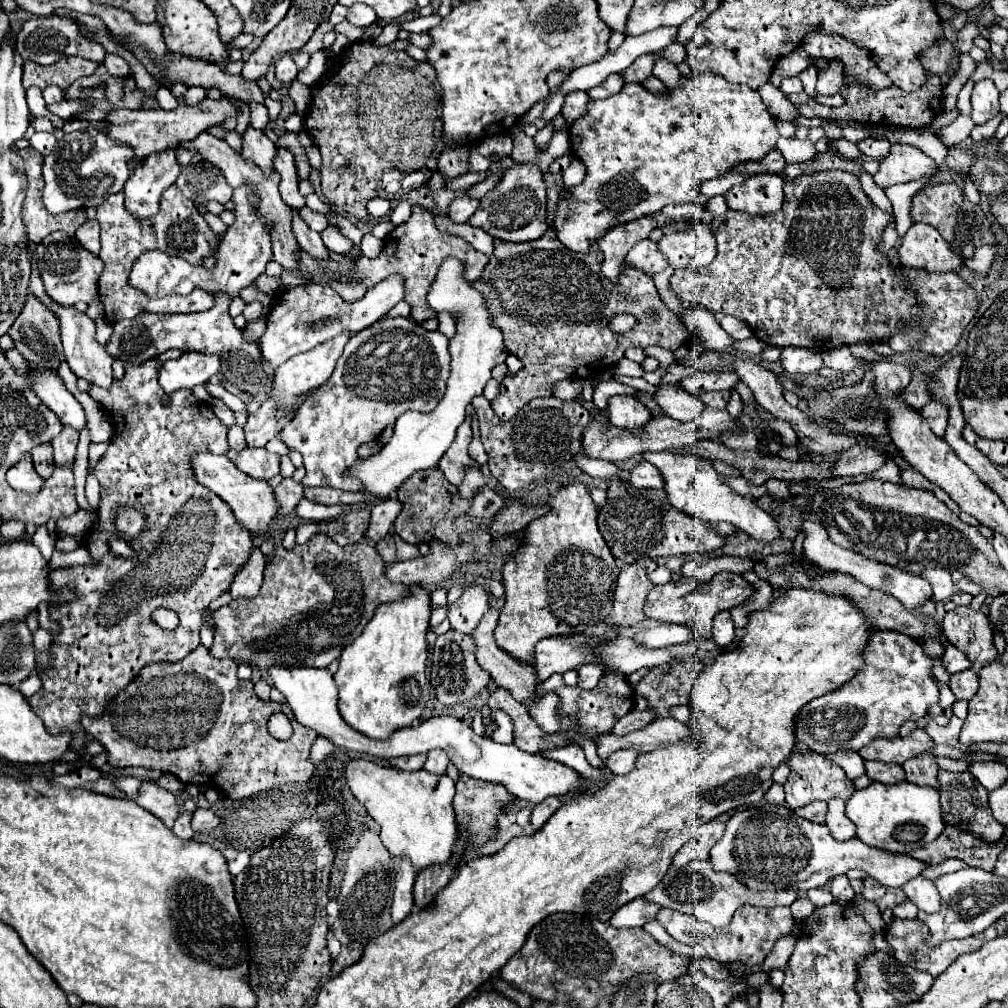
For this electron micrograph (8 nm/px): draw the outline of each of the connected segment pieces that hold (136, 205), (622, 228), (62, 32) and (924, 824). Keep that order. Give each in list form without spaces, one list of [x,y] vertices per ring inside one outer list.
[[[164,150],[142,158],[140,166],[124,184],[126,208],[138,218],[156,214],[162,192],[174,184],[180,170],[182,166],[176,158],[176,150]]]
[[[642,216],[638,220],[620,224],[610,228],[600,240],[600,250],[604,254],[604,262],[602,262],[602,274],[606,278],[610,278],[612,282],[616,282],[624,256],[628,254],[628,250],[634,246],[634,242],[648,238],[650,232],[656,228],[656,222],[652,216]]]
[[[46,16],[46,18],[32,18],[32,20],[28,20],[22,26],[22,30],[18,32],[18,36],[16,36],[16,50],[22,54],[24,60],[34,60],[38,64],[54,64],[60,58],[74,56],[74,54],[100,64],[104,60],[104,56],[106,56],[106,52],[104,52],[104,48],[100,44],[88,42],[82,36],[76,20],[60,18],[60,16]]]
[[[906,780],[896,784],[872,782],[868,788],[856,790],[846,802],[846,816],[856,824],[856,836],[864,844],[888,852],[910,854],[904,850],[920,848],[926,842],[936,840],[944,830],[938,790],[932,786],[918,786]]]

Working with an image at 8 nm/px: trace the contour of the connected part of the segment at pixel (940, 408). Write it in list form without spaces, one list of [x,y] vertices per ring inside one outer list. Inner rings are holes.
[[[928,402],[924,408],[922,408],[922,416],[926,418],[930,430],[938,436],[938,438],[944,438],[944,432],[946,432],[946,426],[948,426],[948,406],[942,404],[942,402]]]

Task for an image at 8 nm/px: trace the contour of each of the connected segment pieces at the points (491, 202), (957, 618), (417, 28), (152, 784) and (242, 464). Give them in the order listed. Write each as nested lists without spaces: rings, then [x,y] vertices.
[[[516,164],[514,168],[510,168],[504,178],[500,178],[500,182],[480,200],[480,206],[468,220],[468,224],[482,228],[490,236],[504,242],[530,242],[540,238],[548,228],[546,184],[542,172],[534,164]]]
[[[958,606],[942,618],[942,628],[950,642],[968,654],[972,666],[980,670],[986,662],[992,662],[998,652],[992,642],[992,630],[988,618],[982,610],[972,610],[968,606]]]
[[[430,14],[430,16],[424,16],[424,18],[414,18],[414,20],[404,20],[400,26],[408,32],[428,32],[432,30],[434,26],[438,26],[442,22],[442,16],[440,14]]]
[[[142,780],[134,802],[138,806],[142,806],[144,810],[152,812],[154,816],[158,816],[168,828],[172,828],[172,824],[180,812],[178,798],[172,792],[158,786],[156,780]]]
[[[246,448],[236,456],[236,466],[254,478],[274,478],[280,472],[280,456],[266,448]]]

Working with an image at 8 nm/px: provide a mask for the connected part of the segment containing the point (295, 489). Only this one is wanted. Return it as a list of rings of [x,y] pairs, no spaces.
[[[284,478],[278,486],[276,486],[276,500],[280,504],[280,510],[278,510],[278,516],[288,516],[298,500],[302,498],[302,492],[304,492],[304,486],[300,482],[296,482],[294,478]]]

